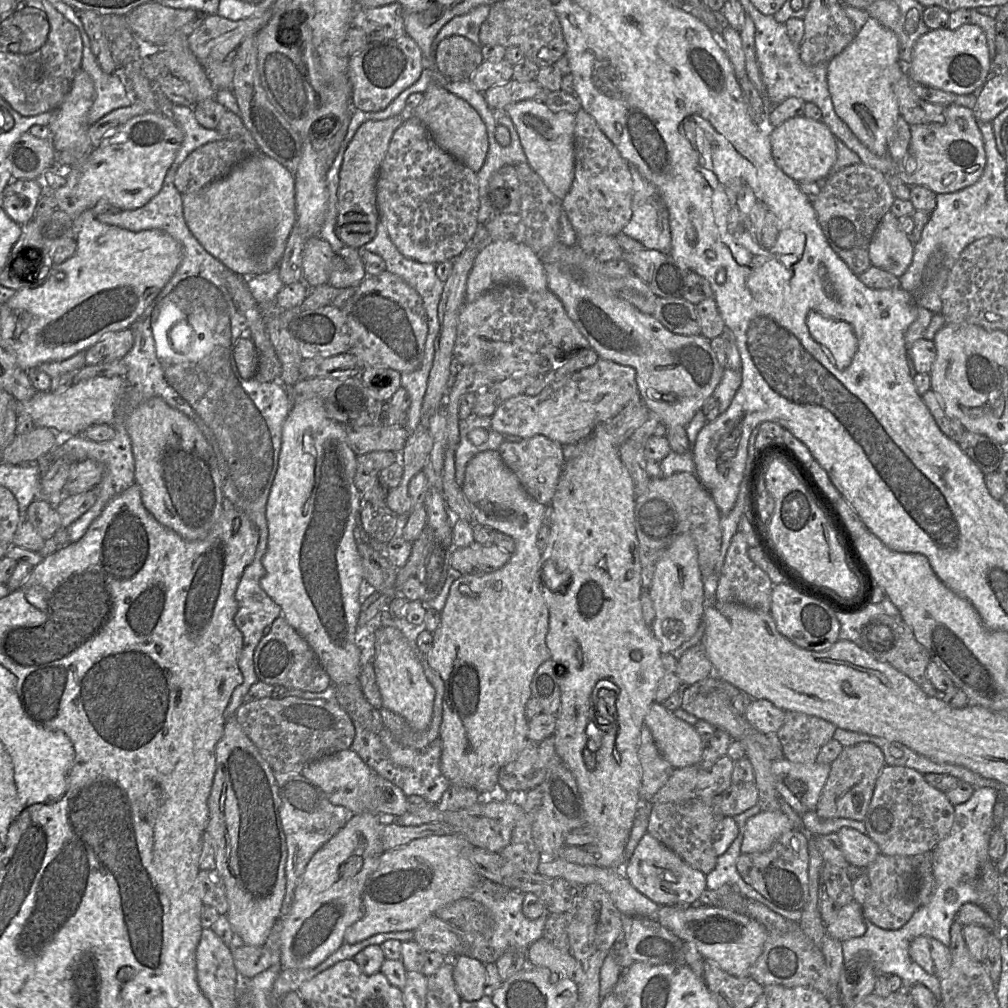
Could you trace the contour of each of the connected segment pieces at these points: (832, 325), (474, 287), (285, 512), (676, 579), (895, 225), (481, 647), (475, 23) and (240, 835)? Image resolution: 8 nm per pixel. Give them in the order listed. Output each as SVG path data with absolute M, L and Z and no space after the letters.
M809 311L806 324L811 336L822 346L837 369L847 368L857 350L857 338L850 324L816 311Z
M491 240L474 261L466 283L464 303L473 302L485 291L502 284L516 284L531 291L548 290L544 265L527 244Z
M318 398L291 405L282 427L278 469L266 506L268 543L262 564L266 574L260 587L277 603L287 622L307 641L334 686L360 681L361 651L355 634L361 610L360 589L365 585L355 528L362 493L354 483L356 454L347 444L342 424L328 416Z
M689 533L679 535L658 560L652 584L649 588L649 594L655 610L652 632L659 642L661 653L672 653L682 643L689 640L696 633L700 623L702 622L706 605L703 578L698 565L697 548Z
M889 211L882 217L870 242L871 265L900 278L911 264L913 246L900 228L898 218Z
M497 450L482 451L470 459L462 491L472 510L473 524L490 526L511 536L516 548L502 568L490 573L463 574L452 584L441 612L441 623L433 632L433 647L422 657L445 684L439 736L442 741L441 771L451 784L474 788L482 797L489 797L498 791L500 769L515 760L527 744L529 720L525 715L525 706L532 697L531 682L539 666L551 659L546 643L549 608L539 580L539 570L544 566L542 552L537 545L547 506L527 493Z
M480 5L465 15L454 17L447 24L445 24L435 37L432 44L433 65L435 65L437 45L446 37L460 35L482 48L483 45L479 39L479 32L483 22L487 19L489 12L490 5Z
M235 716L225 720L224 731L215 748L216 767L208 798L209 819L206 834L215 851L216 871L228 901L227 918L234 934L247 946L263 946L280 917L286 877L286 838L280 820L281 799L274 770L245 734Z

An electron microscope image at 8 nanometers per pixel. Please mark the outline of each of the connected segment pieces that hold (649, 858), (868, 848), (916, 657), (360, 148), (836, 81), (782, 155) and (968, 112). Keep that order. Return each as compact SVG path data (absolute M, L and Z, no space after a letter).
M649 833L639 841L623 874L643 895L659 906L691 906L706 890L706 875L692 868L675 852L664 846Z
M843 827L837 833L847 862L857 868L867 867L881 853L878 845L856 829Z
M878 615L871 619L861 630L859 646L875 659L886 662L910 678L924 693L939 697L940 692L933 686L926 675L926 668L931 661L926 649L918 643L911 628L901 616Z
M404 115L384 120L368 120L359 127L346 149L340 170L338 216L335 228L336 236L346 246L359 249L372 241L376 235L379 222L376 197L378 173L391 138L403 121Z
M872 17L853 41L828 63L827 83L835 112L877 156L888 154L889 134L900 116L893 85L902 75L902 67L897 36Z
M804 115L769 129L772 155L777 166L797 183L823 180L836 161L836 137L822 121Z
M952 103L945 108L943 117L942 123L909 125L909 153L914 155L917 167L913 174L897 173L907 185L924 186L936 195L957 192L973 185L981 177L986 164L983 138L974 110Z

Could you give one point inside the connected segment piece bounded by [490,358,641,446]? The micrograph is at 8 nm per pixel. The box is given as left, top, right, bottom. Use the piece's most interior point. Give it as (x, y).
(566, 411)

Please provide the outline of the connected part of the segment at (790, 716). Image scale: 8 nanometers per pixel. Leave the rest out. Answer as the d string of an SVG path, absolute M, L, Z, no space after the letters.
M788 711L777 736L787 760L809 764L816 761L821 748L833 738L836 728L822 718Z

